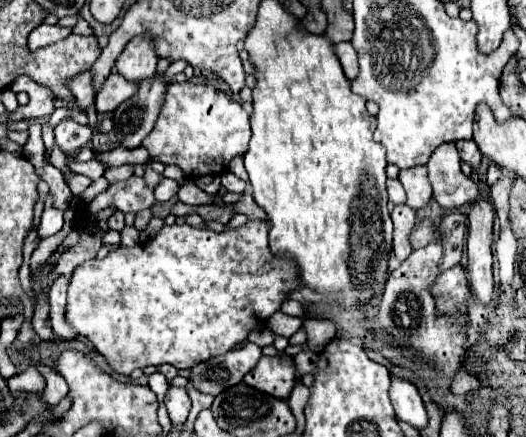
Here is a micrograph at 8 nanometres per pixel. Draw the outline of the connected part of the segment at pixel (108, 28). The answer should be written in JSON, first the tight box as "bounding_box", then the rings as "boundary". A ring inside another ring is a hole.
{"bounding_box":[87,17,121,37],"boundary":[[[117,17],[111,25],[103,25],[103,23],[95,23],[95,21],[87,21],[91,27],[93,27],[93,31],[95,31],[95,35],[99,37],[99,35],[111,35],[117,27],[119,27],[119,23],[121,23],[121,17]]]}

